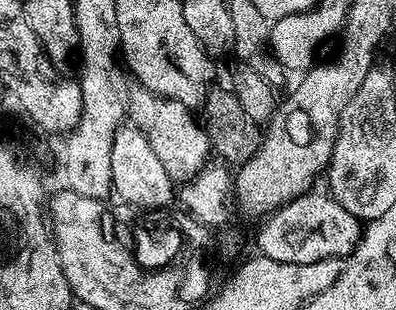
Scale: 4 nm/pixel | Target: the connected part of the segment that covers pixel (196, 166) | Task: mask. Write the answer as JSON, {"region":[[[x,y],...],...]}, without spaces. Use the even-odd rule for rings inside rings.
{"region":[[[135,88],[127,95],[125,114],[130,125],[138,128],[139,133],[145,136],[145,140],[149,142],[149,148],[153,148],[153,152],[157,154],[157,160],[161,160],[165,172],[176,183],[190,182],[208,165],[207,157],[212,157],[213,154],[211,141],[207,138],[206,129],[200,123],[199,126],[195,123],[195,118],[191,115],[194,113],[188,107],[157,96],[148,90]]]}

